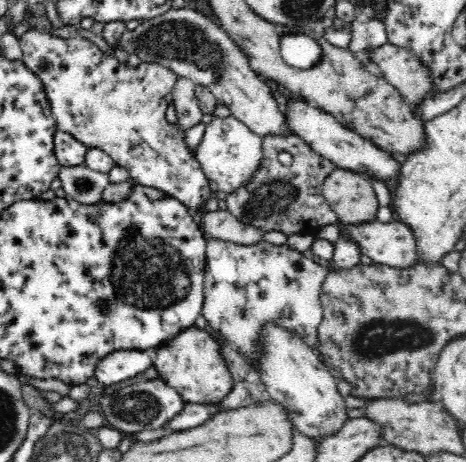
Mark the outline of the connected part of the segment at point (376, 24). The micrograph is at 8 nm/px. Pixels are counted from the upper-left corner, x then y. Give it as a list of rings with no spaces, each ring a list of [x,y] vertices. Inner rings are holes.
[[[370,19],[368,22],[352,22],[352,39],[347,48],[356,55],[361,55],[363,50],[376,49],[388,43],[388,34],[383,21]]]

